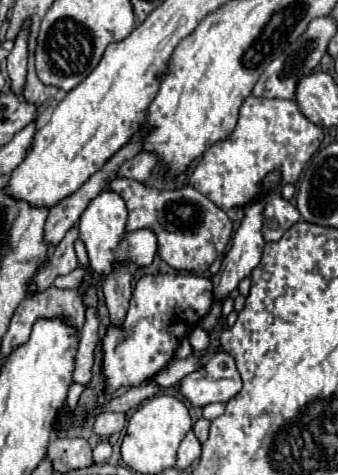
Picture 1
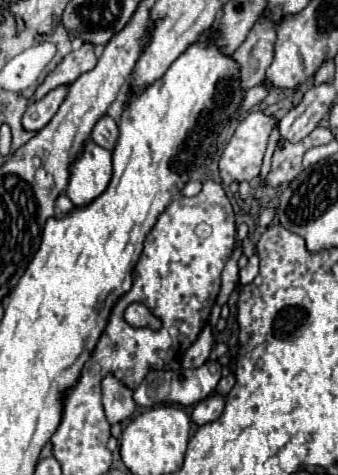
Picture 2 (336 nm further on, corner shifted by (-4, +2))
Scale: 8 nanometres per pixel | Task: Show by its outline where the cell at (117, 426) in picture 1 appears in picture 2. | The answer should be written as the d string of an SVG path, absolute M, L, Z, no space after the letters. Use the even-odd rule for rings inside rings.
M106 375L102 381L102 405L110 425L126 421L136 409L136 403L132 401L132 391L124 387L114 375Z

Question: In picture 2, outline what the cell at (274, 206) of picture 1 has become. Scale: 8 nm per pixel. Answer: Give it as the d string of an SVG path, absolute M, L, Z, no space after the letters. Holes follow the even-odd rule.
M254 251L254 255L248 259L248 264L244 269L240 269L240 285L242 287L248 285L256 275L258 275L258 253Z

